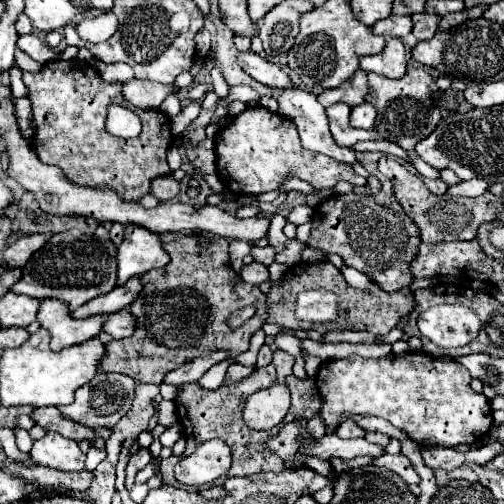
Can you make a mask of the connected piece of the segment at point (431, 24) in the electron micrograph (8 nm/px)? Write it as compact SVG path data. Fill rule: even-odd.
M415 13L415 15L411 15L411 19L413 19L413 35L417 37L417 41L433 39L437 25L441 21L441 17L429 15L429 13Z

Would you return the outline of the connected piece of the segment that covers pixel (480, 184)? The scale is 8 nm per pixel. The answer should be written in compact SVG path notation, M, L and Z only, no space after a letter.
M475 177L471 180L461 181L461 183L459 183L458 185L449 187L446 195L449 195L449 197L477 197L483 194L488 188L489 185L485 180Z

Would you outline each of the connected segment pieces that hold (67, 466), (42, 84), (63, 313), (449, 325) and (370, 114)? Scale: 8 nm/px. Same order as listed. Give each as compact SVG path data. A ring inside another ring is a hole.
M49 431L43 439L35 441L29 455L37 465L45 465L51 469L59 469L59 471L85 469L85 455L79 449L79 445L53 431Z
M55 59L45 63L37 73L23 73L23 83L29 89L37 125L35 151L43 163L63 169L71 183L113 189L123 201L139 201L149 193L155 177L171 175L165 159L165 151L173 143L171 121L157 109L139 109L125 101L121 83L105 83L89 63ZM111 103L123 105L139 115L143 123L139 137L119 139L105 131L107 105ZM99 121L103 121L103 129L99 129Z
M45 299L41 303L37 319L41 327L45 327L51 333L51 349L59 351L71 345L81 345L83 341L97 337L107 317L95 315L87 319L73 319L63 301Z
M439 305L419 315L419 331L439 347L463 347L477 337L477 315L463 305Z
M361 103L357 107L351 109L351 127L357 127L357 129L371 129L373 123L375 123L375 117L377 117L377 111L373 109L371 103Z

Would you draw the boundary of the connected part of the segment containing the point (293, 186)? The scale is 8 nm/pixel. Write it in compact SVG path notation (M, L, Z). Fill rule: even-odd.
M289 175L289 177L279 185L279 189L281 189L283 193L287 193L287 191L303 191L305 194L313 194L315 189L313 189L313 187L309 189L309 187L311 187L311 185L305 183L305 181L301 181L297 175L293 175L293 177Z

